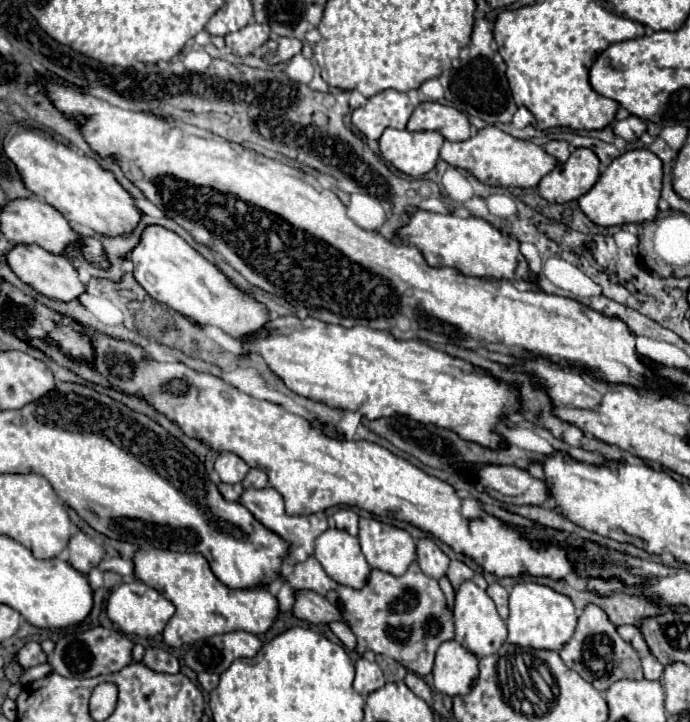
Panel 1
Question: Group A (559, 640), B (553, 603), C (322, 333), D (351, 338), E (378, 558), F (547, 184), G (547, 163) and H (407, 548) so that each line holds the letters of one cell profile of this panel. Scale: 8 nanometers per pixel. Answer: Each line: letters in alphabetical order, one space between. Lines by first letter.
A B
C D
E H
F
G

